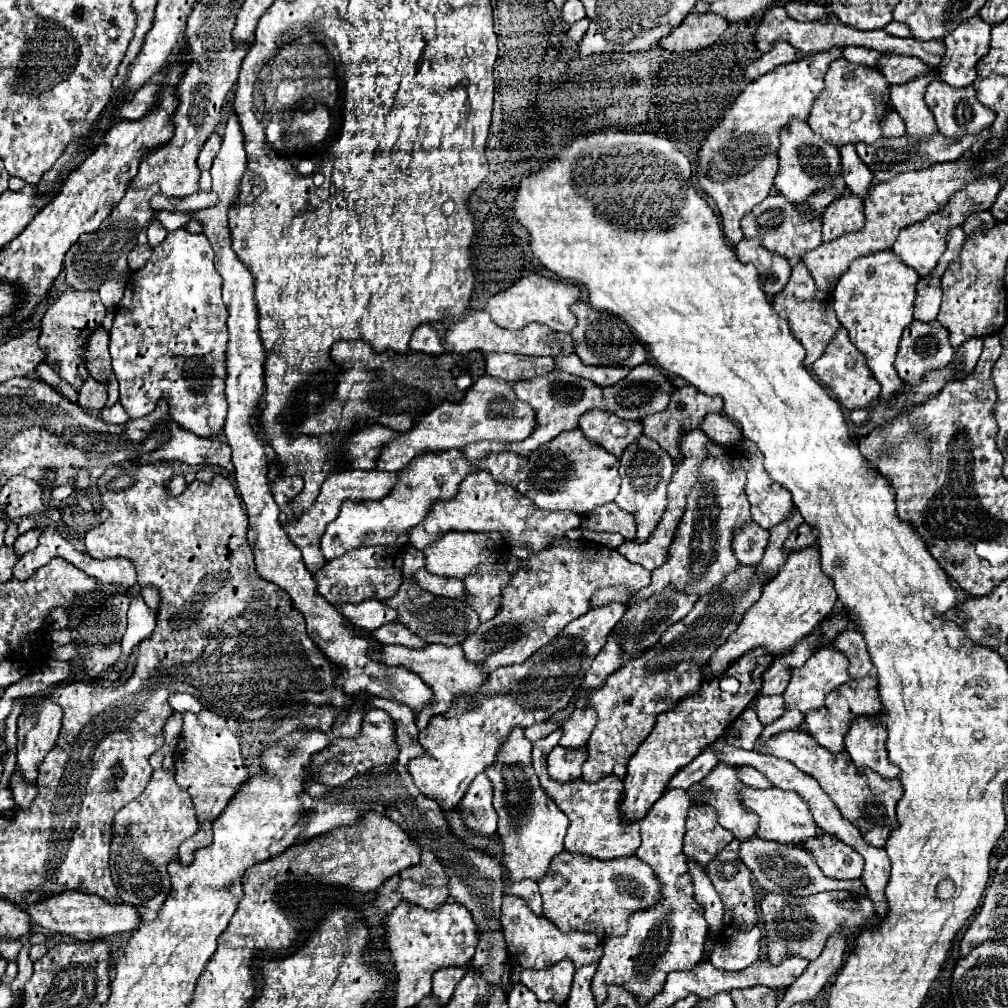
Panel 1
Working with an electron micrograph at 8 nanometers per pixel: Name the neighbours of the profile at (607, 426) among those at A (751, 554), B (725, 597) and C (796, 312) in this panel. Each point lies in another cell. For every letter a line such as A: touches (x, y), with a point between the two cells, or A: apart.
A: apart
B: apart
C: apart

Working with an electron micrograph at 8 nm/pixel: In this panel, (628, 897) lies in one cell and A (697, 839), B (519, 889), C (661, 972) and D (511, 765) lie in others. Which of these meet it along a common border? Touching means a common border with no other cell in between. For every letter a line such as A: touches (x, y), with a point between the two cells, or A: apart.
A: apart
B: touches (540, 896)
C: touches (646, 907)
D: touches (550, 865)

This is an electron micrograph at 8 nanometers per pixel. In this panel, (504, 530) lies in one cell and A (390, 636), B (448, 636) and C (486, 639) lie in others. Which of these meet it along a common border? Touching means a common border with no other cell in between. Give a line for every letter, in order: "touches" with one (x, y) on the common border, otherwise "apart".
A: apart
B: touches (414, 546)
C: touches (543, 548)

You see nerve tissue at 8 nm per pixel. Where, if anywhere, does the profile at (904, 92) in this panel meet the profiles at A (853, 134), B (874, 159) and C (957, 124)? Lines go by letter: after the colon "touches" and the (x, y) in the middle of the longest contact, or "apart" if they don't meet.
A: touches (889, 97)
B: touches (920, 138)
C: touches (927, 105)

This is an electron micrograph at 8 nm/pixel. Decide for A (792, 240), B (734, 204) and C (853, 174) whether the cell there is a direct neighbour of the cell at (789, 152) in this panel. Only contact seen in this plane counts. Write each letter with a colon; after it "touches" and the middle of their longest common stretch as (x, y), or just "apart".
A: touches (789, 199)
B: touches (778, 146)
C: touches (839, 159)

